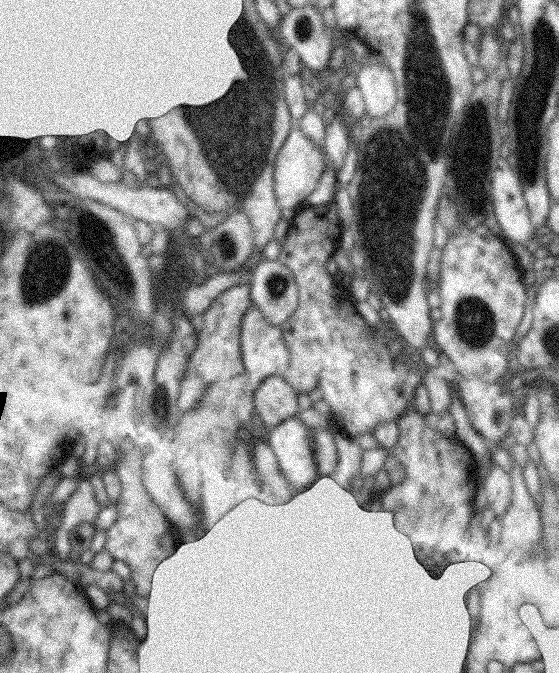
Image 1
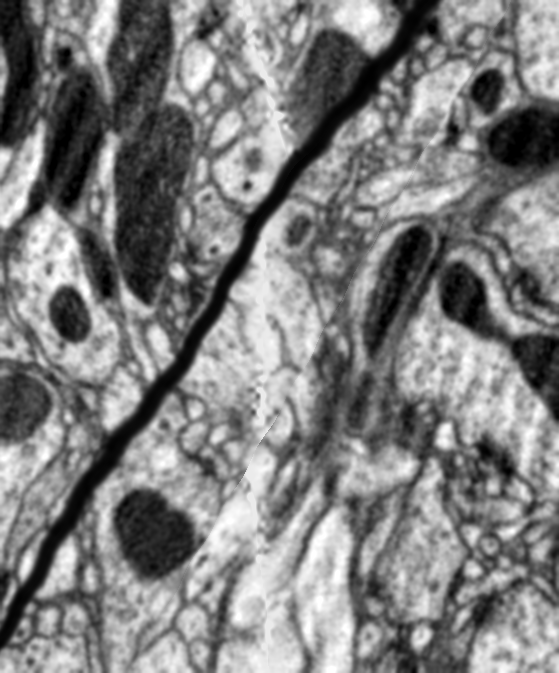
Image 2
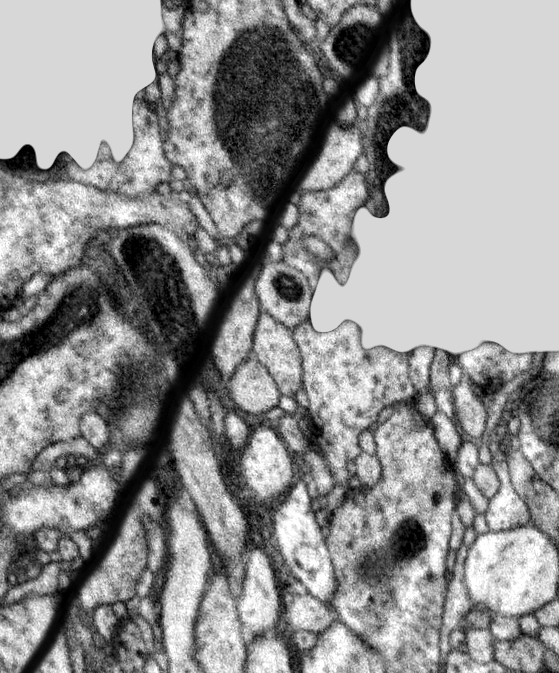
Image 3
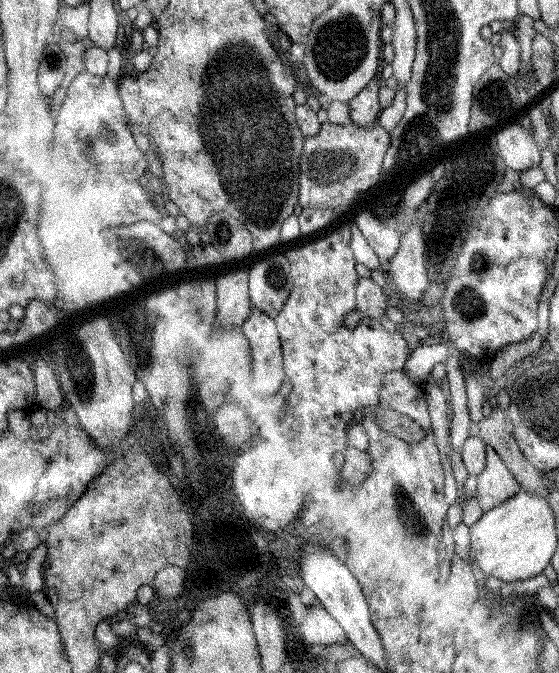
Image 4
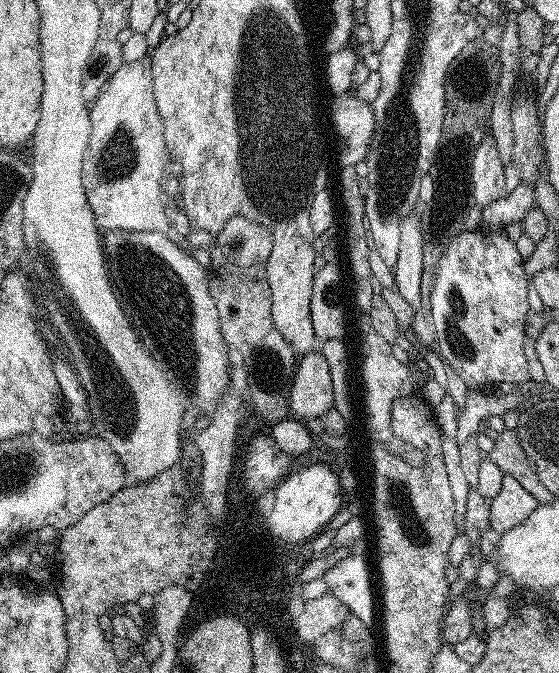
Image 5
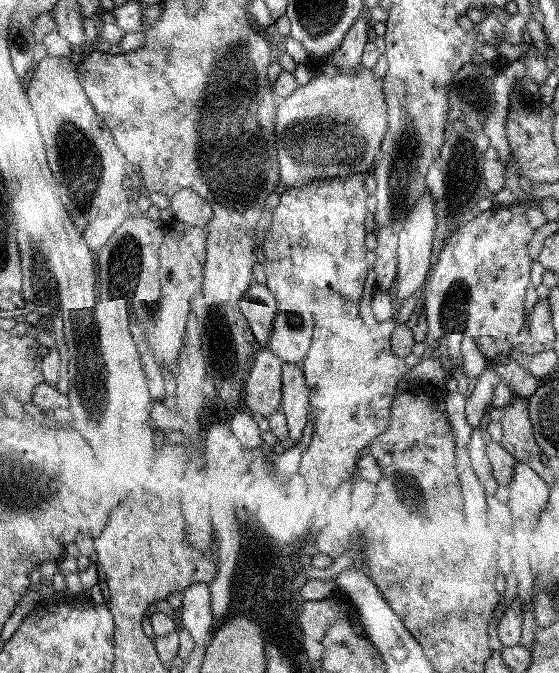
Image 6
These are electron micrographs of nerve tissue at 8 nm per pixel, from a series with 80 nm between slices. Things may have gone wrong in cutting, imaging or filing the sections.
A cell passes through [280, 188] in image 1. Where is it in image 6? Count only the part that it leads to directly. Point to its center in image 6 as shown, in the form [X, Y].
[332, 126]

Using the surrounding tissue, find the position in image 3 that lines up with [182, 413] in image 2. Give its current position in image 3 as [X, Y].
[378, 444]

